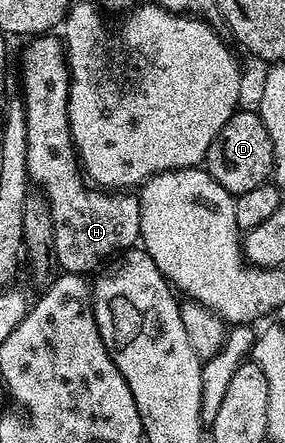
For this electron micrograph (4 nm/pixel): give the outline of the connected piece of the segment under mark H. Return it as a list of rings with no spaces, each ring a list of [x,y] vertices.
[[[34,35],[28,42],[30,42],[30,50],[26,53],[26,94],[22,93],[20,97],[27,115],[27,175],[35,186],[42,185],[38,186],[40,192],[50,204],[50,216],[54,224],[55,262],[59,266],[62,264],[61,268],[67,273],[90,275],[103,263],[109,262],[125,253],[127,249],[135,248],[139,244],[142,236],[140,203],[133,192],[107,191],[88,183],[78,160],[74,138],[70,135],[70,112],[68,111],[70,68],[66,62],[65,44],[54,35]]]

